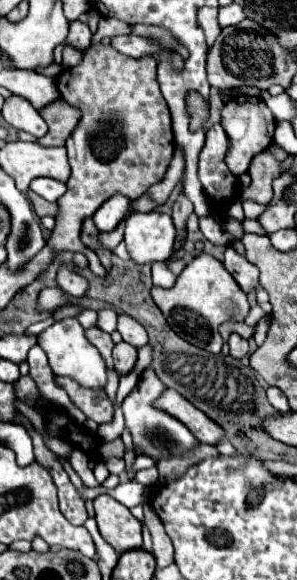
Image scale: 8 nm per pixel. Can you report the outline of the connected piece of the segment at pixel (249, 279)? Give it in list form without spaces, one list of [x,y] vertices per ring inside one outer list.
[[[225,251],[225,269],[235,277],[235,281],[241,285],[245,293],[253,291],[259,285],[259,271],[253,263],[249,263],[245,257],[241,257],[237,251]]]

